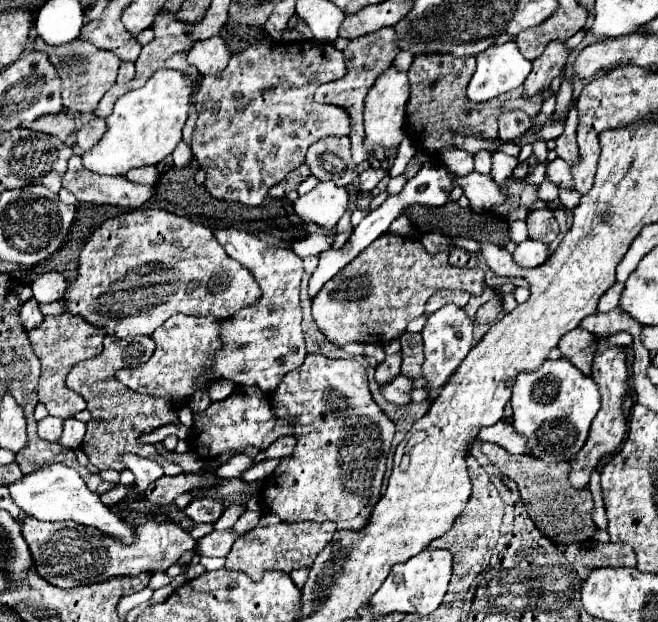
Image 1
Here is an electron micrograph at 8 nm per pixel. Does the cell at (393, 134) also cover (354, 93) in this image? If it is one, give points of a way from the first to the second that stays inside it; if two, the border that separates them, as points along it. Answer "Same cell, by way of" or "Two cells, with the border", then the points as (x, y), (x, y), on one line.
Two cells, with the border (369, 155), (369, 150), (365, 147), (364, 98), (368, 93), (369, 87), (372, 87), (372, 84), (376, 81), (376, 78), (392, 65)

